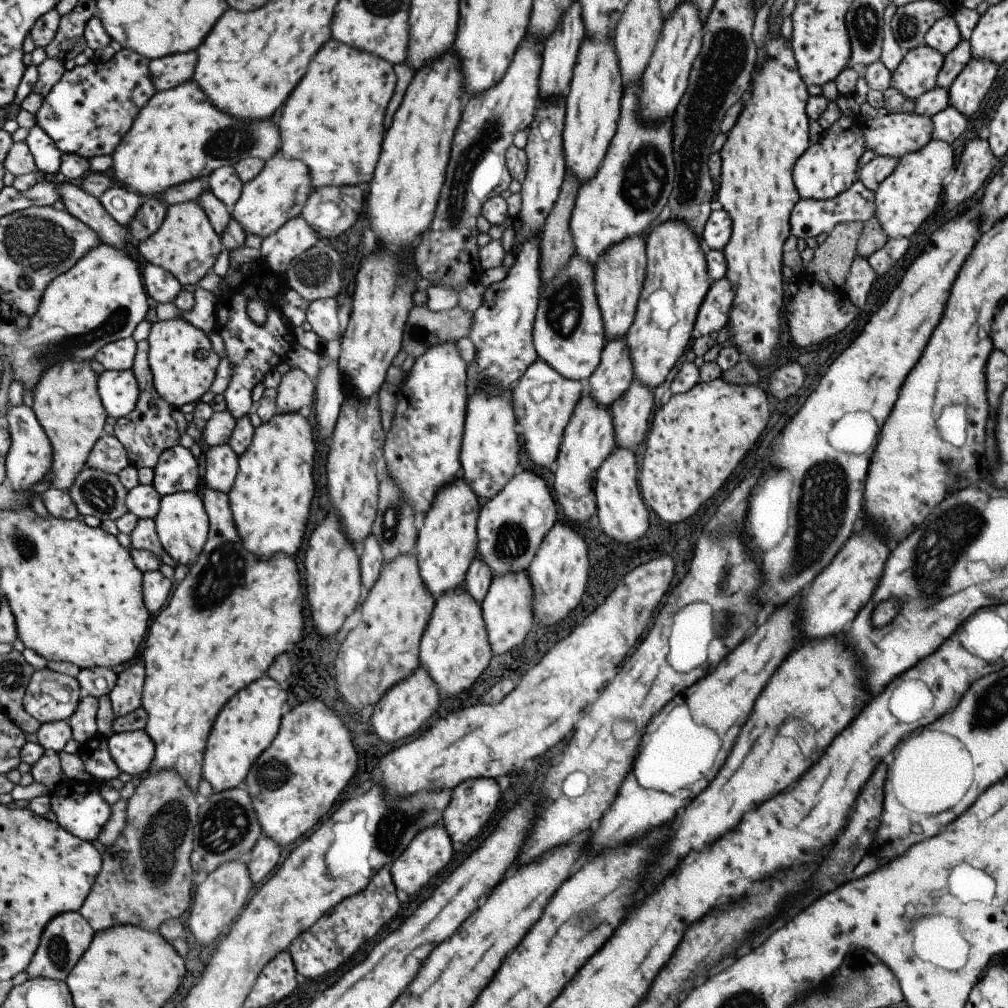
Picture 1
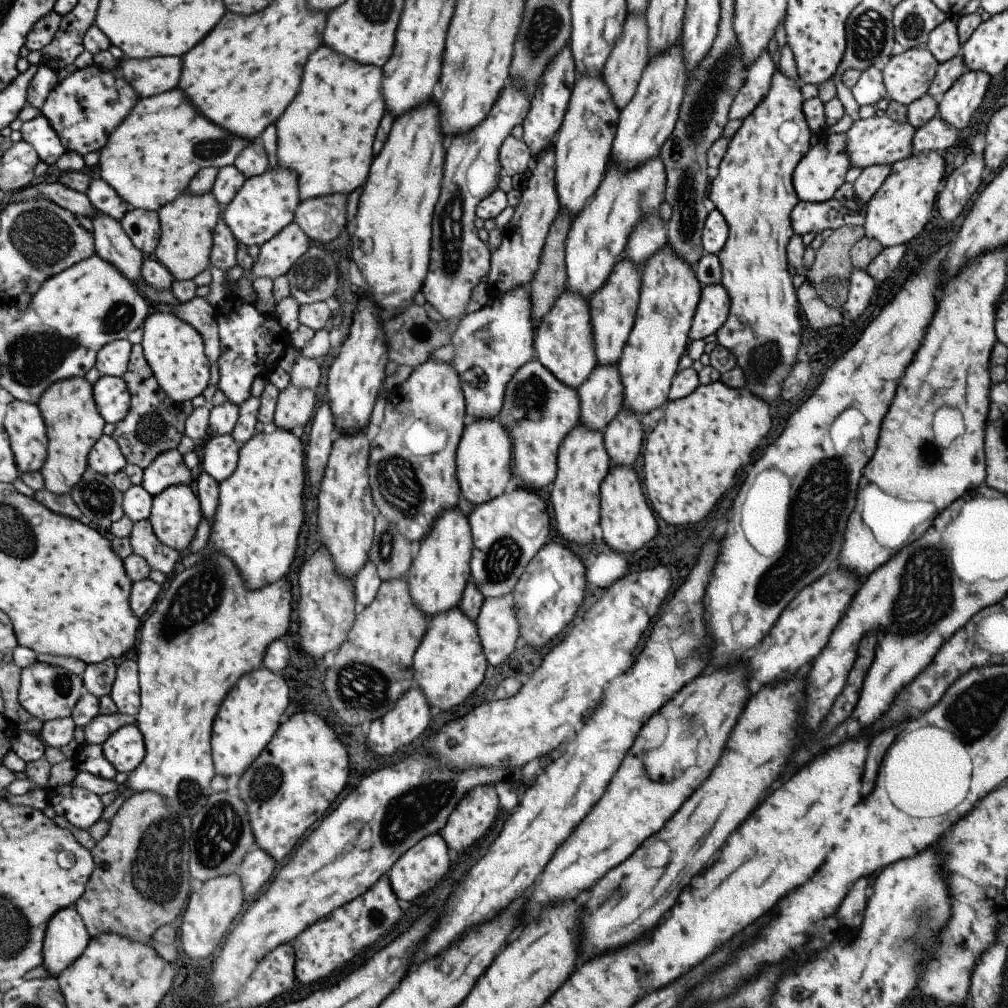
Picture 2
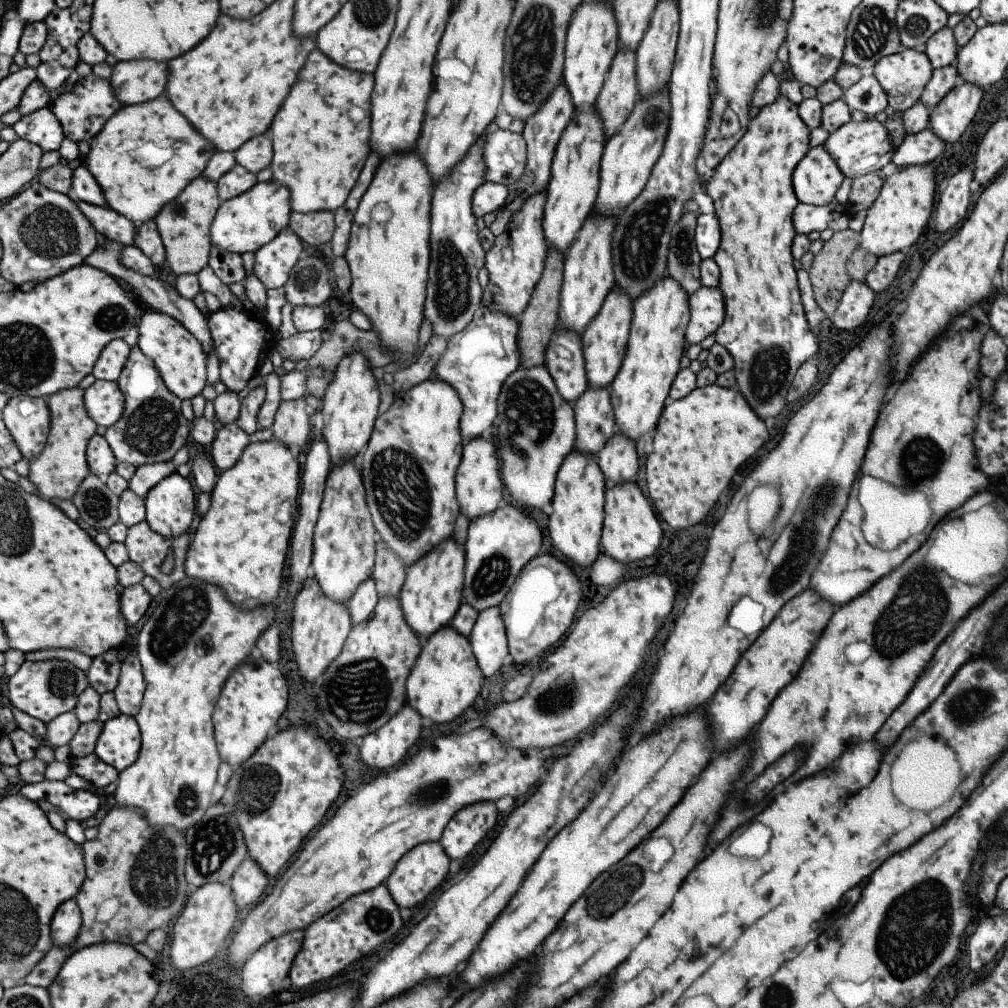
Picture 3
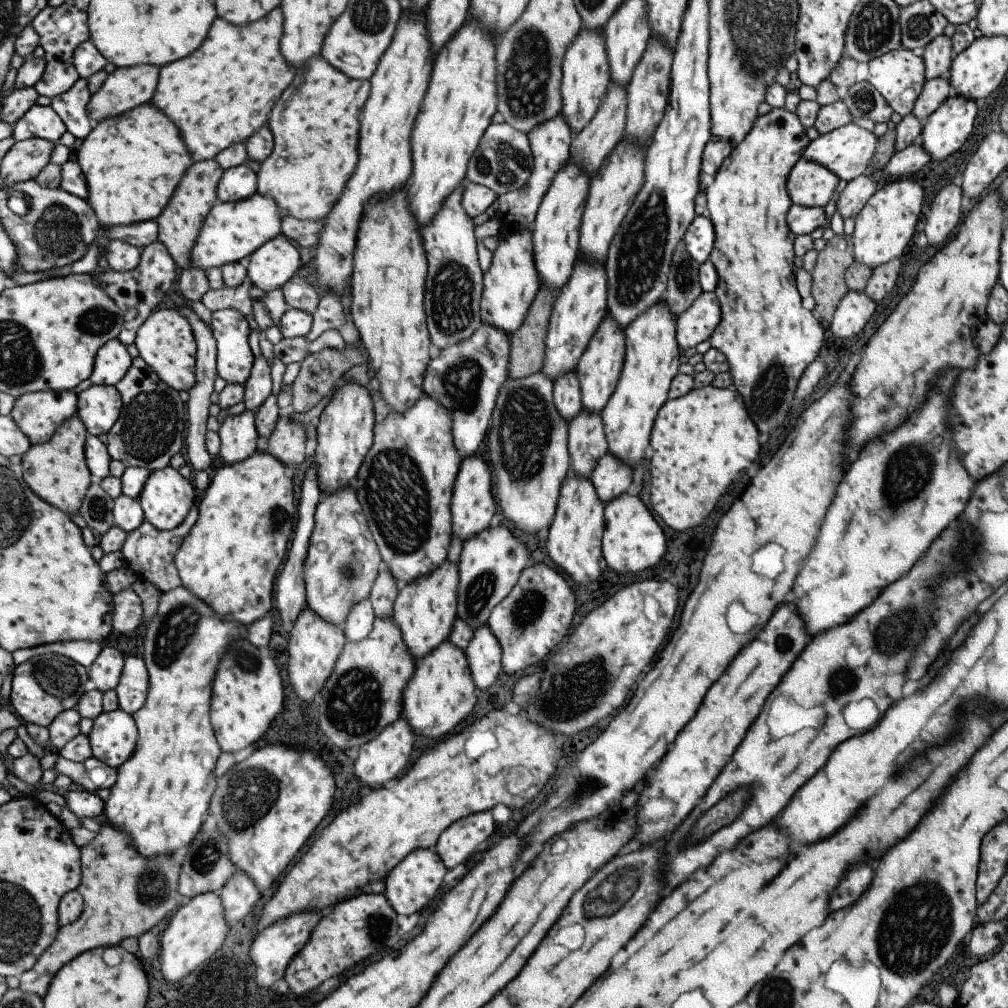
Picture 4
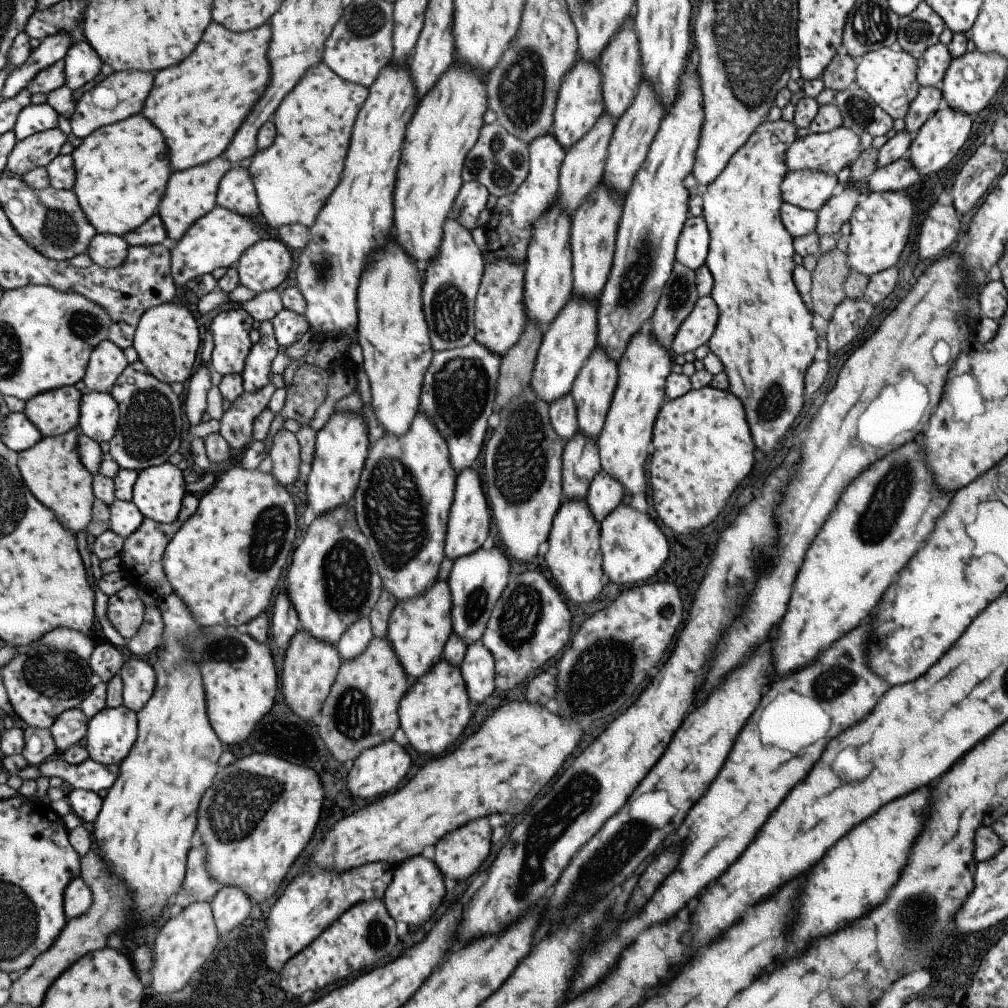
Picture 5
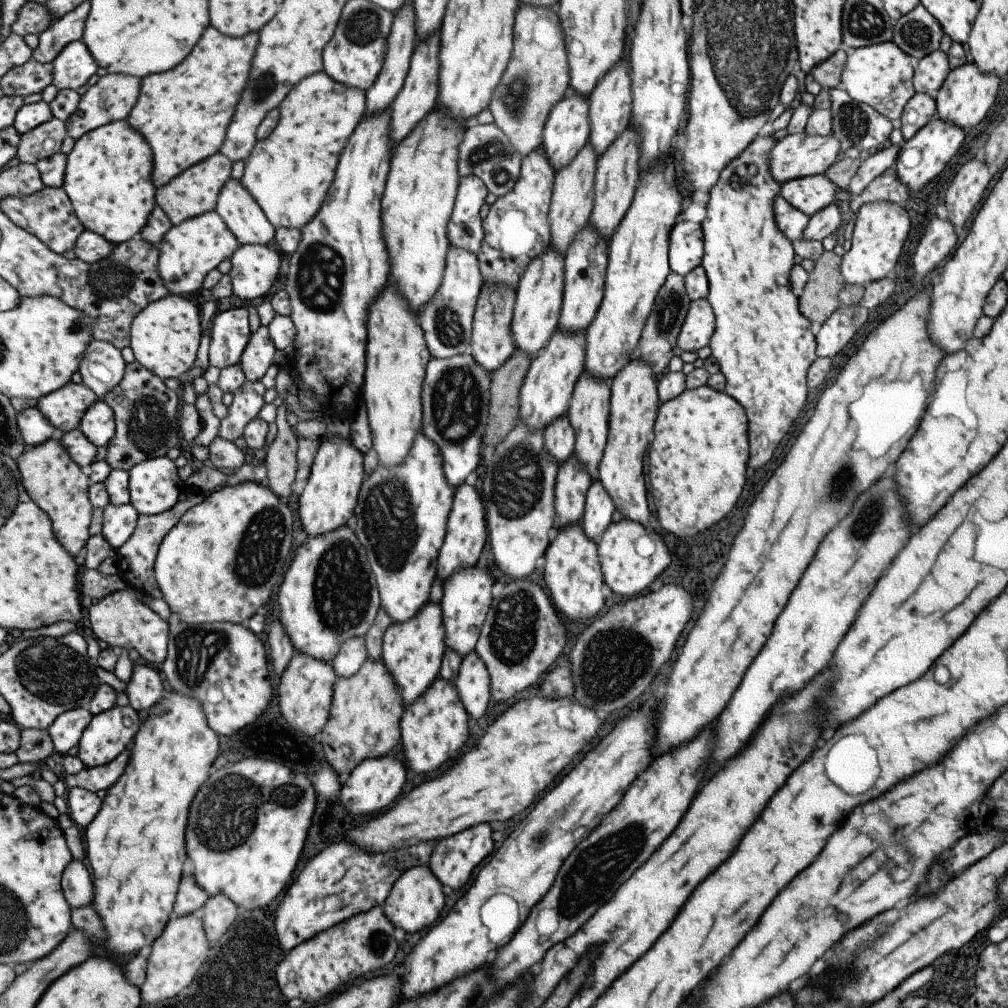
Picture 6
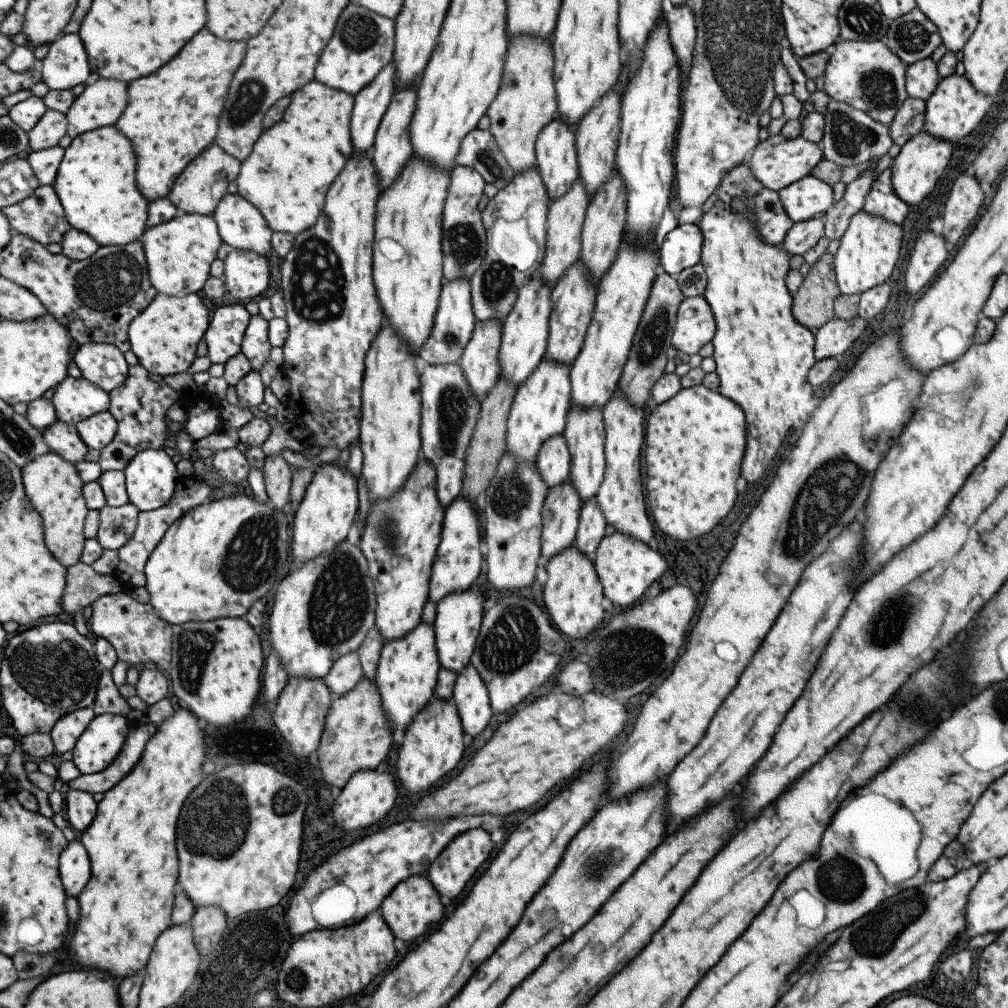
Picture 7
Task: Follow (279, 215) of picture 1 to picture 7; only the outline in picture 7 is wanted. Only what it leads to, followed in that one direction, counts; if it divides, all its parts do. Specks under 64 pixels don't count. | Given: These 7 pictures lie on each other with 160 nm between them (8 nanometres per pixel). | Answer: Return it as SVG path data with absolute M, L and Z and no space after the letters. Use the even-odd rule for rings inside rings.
M197 213L177 214L167 222L146 227L140 242L151 286L157 293L175 297L201 293L210 264L223 243L213 217Z

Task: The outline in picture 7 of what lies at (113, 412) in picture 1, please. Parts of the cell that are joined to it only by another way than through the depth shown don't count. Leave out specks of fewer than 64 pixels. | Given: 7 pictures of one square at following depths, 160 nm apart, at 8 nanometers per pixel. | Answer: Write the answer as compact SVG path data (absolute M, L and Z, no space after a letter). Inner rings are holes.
M109 411L98 412L97 415L91 415L77 424L78 435L82 437L87 448L100 451L111 442L116 433L116 421Z

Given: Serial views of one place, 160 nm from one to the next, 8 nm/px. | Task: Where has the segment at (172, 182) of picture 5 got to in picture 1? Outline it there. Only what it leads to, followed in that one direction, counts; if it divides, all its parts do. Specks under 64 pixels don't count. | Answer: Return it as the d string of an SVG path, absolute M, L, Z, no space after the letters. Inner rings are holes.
M193 201L167 205L159 228L135 245L145 260L143 264L149 263L170 272L181 286L196 286L201 277L211 270L222 248L220 236L214 231L203 208Z

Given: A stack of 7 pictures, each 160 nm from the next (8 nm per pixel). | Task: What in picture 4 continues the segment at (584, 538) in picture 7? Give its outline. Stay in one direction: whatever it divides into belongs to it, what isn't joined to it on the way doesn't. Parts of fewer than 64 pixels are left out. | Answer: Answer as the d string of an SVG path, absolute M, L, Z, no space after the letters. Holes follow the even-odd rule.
M605 453L590 472L590 481L603 504L625 493L631 484L632 468L611 453Z

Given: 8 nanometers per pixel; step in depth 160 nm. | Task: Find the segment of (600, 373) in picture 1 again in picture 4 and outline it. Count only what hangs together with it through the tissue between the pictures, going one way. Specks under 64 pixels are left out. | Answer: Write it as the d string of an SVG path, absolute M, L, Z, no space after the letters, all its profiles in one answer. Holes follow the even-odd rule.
M583 408L568 423L569 473L589 477L597 461L607 452L602 418Z

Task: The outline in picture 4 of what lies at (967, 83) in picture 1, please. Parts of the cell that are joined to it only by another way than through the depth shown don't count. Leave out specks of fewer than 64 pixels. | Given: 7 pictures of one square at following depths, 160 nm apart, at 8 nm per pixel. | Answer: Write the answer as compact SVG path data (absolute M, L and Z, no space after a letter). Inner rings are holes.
M951 94L922 125L918 143L932 160L943 160L961 148L973 128L977 108L973 100Z

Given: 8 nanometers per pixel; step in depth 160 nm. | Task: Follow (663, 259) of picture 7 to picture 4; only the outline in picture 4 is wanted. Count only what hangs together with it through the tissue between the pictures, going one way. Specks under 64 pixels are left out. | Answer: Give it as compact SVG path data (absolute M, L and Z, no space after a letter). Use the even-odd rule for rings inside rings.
M694 216L681 240L683 240L683 246L691 260L695 260L698 265L706 262L714 242L711 222L705 216Z

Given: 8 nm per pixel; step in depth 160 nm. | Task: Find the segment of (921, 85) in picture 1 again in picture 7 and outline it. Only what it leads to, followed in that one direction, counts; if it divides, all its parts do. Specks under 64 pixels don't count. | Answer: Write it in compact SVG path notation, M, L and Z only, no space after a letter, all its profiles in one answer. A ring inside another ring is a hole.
M839 38L832 45L832 52L827 56L827 64L821 75L823 92L829 100L844 102L885 126L888 126L899 106L908 97L904 87L903 64L882 40L849 41Z

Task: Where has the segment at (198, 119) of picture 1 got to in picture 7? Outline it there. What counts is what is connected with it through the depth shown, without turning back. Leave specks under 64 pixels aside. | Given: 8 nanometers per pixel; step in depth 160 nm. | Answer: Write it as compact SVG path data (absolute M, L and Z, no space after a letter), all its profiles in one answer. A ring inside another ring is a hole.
M115 125L85 131L70 139L54 184L70 228L84 232L100 247L140 241L147 227L148 202L136 187L135 171L136 158L131 143Z

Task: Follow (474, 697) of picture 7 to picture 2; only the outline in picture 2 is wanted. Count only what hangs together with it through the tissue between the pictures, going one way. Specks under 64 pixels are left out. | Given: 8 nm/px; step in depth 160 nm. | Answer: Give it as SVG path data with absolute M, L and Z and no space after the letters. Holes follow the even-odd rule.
M512 594L485 597L474 620L488 668L501 664L520 644Z

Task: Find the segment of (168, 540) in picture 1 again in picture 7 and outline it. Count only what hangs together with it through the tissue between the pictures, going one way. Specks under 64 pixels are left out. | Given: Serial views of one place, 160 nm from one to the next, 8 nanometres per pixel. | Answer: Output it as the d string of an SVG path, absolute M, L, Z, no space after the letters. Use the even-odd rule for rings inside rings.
M163 448L138 452L122 471L128 502L138 511L152 511L167 504L179 480L175 463L171 461L171 457L167 456Z

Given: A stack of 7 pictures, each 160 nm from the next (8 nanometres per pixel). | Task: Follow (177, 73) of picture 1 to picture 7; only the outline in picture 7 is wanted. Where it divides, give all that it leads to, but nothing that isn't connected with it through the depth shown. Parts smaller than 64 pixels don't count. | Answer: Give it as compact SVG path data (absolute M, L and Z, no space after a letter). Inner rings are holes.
M104 79L85 84L83 92L76 96L67 109L67 136L77 138L85 131L92 131L101 127L113 126L122 116L129 101L129 84L115 79Z

